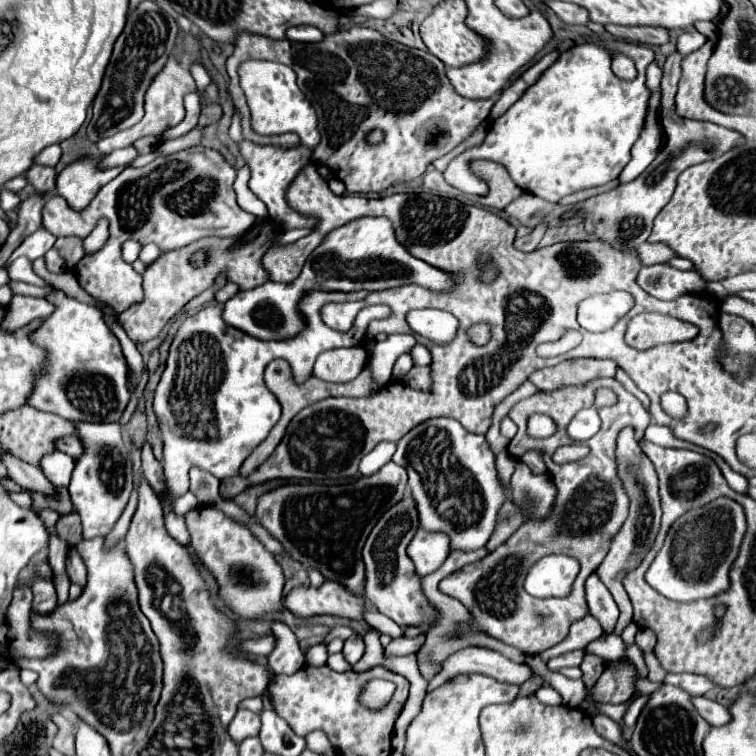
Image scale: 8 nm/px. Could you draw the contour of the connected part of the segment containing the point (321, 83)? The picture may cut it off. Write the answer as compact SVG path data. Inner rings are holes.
M353 25L347 31L329 33L319 43L293 43L289 39L267 39L265 35L251 35L247 31L241 31L235 39L233 55L227 59L227 71L231 77L229 93L233 97L235 107L241 111L241 125L243 125L243 137L253 143L269 143L269 145L281 145L281 147L295 147L297 135L285 133L285 135L259 135L251 129L251 117L249 107L245 103L245 95L239 87L239 65L247 59L265 59L265 61L277 61L289 65L297 73L297 85L307 95L307 99L313 103L319 119L319 133L321 143L313 151L313 161L319 165L327 165L347 187L349 193L379 193L385 191L389 185L397 181L413 181L419 175L425 173L427 165L435 159L449 153L453 147L457 147L485 117L489 115L495 97L491 99L463 99L447 79L445 65L435 59L435 55L419 49L405 47L397 41L389 41L375 29ZM379 127L385 133L385 141L377 147L369 147L365 141L365 133L369 129Z

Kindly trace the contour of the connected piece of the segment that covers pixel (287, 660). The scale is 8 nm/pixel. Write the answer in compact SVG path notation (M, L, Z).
M273 623L273 631L277 637L277 643L275 643L275 649L271 651L271 655L267 657L269 671L273 675L297 673L305 665L305 657L303 657L303 651L299 649L297 637L283 623Z

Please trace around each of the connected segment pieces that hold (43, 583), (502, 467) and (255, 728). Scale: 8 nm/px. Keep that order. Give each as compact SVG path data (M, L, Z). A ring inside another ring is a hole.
M35 579L33 582L33 607L31 613L47 615L57 607L57 593L53 581Z
M501 451L495 457L495 465L497 465L497 471L499 471L499 481L507 487L511 475L513 475L513 469L515 469L515 459L507 451Z
M237 711L237 715L233 717L231 725L229 725L229 735L231 739L239 745L243 743L243 739L251 737L251 735L259 735L259 727L261 727L261 719L259 713L253 711Z

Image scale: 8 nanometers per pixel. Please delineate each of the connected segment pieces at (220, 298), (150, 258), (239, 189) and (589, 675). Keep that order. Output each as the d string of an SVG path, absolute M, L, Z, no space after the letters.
M227 283L225 287L221 287L217 293L215 293L215 301L220 304L224 304L226 301L231 299L235 293L239 291L239 287L235 283Z
M149 243L149 245L143 245L143 247L141 247L139 259L141 259L145 265L149 265L149 263L153 263L153 261L155 261L159 255L161 255L159 247L155 247L153 243Z
M245 165L239 169L237 181L233 185L235 193L237 193L237 203L239 207L243 207L247 213L253 213L257 217L267 217L267 205L249 189L249 177L251 177L251 169Z
M587 655L583 657L583 663L581 663L581 671L583 671L583 681L585 685L591 689L595 685L595 681L599 679L599 675L605 671L605 661L595 657L595 655Z

